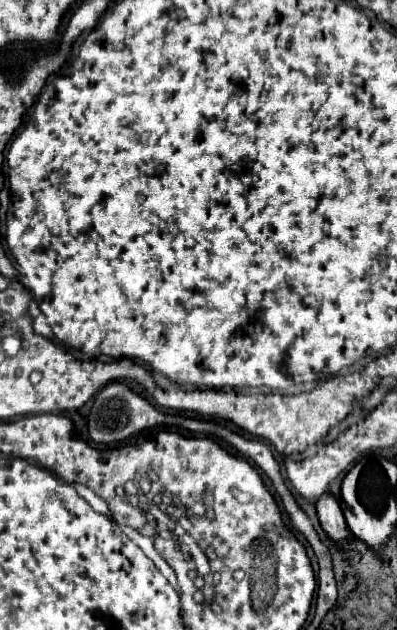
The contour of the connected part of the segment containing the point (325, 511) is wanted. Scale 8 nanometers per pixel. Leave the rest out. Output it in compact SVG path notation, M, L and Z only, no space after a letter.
M321 494L321 498L317 498L317 502L315 502L315 508L319 514L321 526L329 534L329 538L345 544L351 534L347 530L343 512L339 510L339 502L331 494Z

